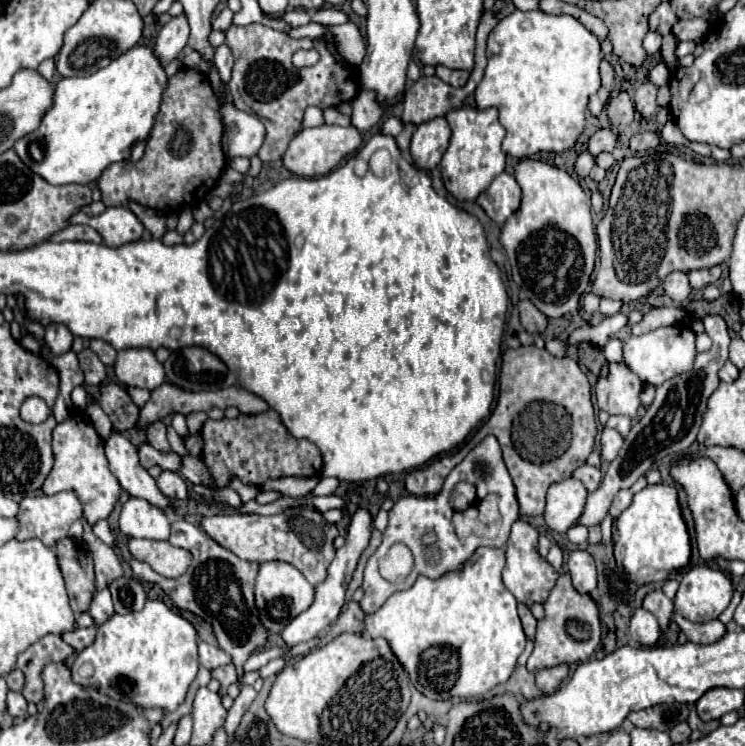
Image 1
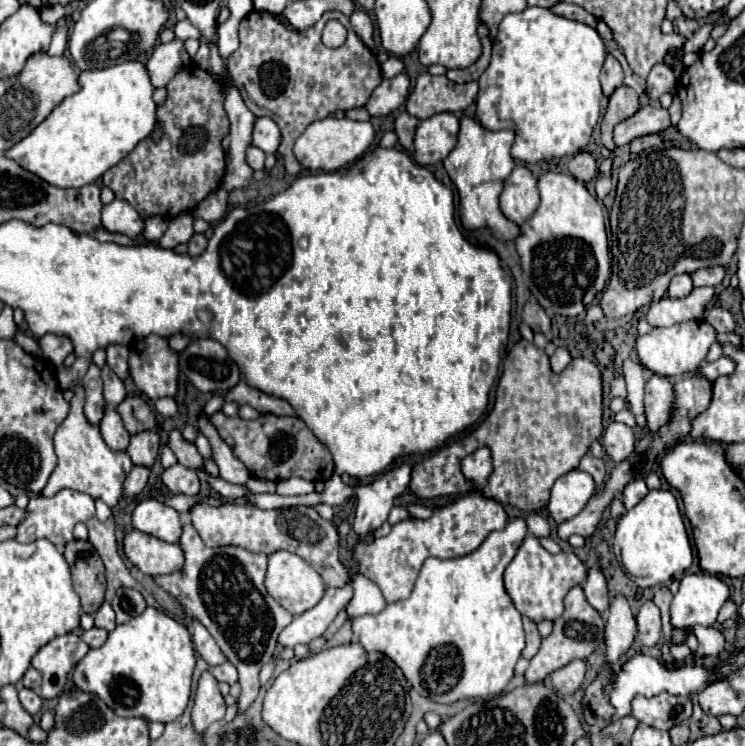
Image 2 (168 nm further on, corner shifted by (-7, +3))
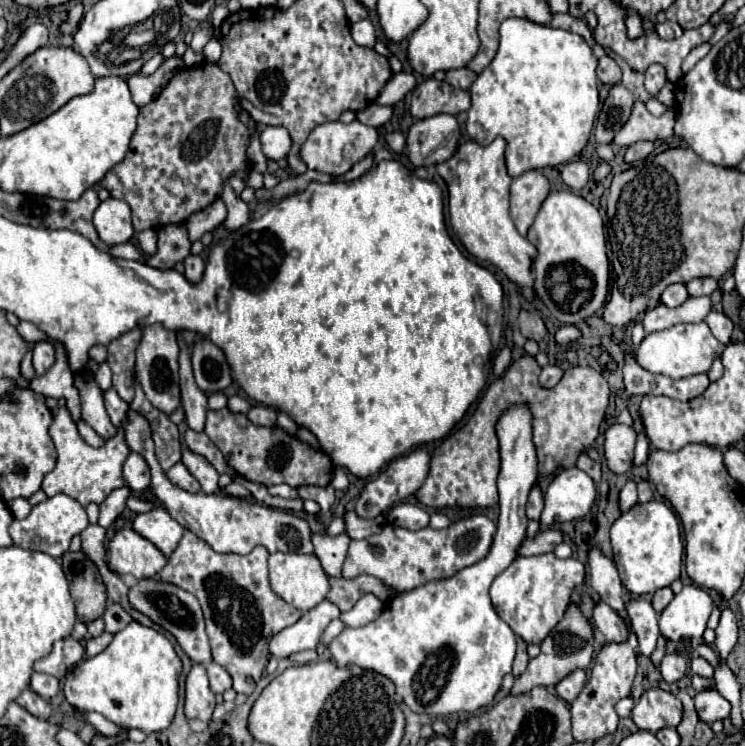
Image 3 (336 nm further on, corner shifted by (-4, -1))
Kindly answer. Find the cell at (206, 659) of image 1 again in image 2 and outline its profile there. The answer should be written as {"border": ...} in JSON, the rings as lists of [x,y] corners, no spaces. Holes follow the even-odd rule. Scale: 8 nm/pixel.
{"border":[[[192,618],[190,634],[192,634],[192,642],[194,642],[196,652],[198,652],[210,666],[216,666],[216,664],[226,662],[226,658],[224,658],[224,654],[220,652],[216,640],[210,636],[210,632],[208,632],[196,618]]]}

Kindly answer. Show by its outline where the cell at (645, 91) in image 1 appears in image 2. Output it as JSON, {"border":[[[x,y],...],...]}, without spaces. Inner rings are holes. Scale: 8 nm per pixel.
{"border":[[[656,64],[648,74],[646,94],[650,100],[658,100],[664,92],[674,88],[674,84],[676,84],[676,78],[674,78],[672,70],[666,64]]]}

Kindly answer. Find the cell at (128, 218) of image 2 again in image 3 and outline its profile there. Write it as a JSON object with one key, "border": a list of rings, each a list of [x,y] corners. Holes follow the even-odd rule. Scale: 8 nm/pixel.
{"border":[[[109,198],[99,204],[93,216],[93,224],[107,246],[129,242],[135,234],[131,224],[131,208],[117,198]]]}

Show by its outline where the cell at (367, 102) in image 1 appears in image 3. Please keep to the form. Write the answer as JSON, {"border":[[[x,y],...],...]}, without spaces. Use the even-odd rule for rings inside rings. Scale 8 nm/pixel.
{"border":[[[407,72],[393,74],[391,80],[385,84],[385,88],[379,92],[379,96],[377,96],[375,102],[381,104],[381,106],[395,106],[413,88],[415,88],[415,76],[413,74],[407,74]]]}

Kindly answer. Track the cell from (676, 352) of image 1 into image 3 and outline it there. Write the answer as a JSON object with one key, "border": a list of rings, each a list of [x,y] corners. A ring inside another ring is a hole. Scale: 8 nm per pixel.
{"border":[[[705,322],[699,324],[677,324],[661,332],[653,332],[643,338],[635,352],[635,360],[641,368],[653,372],[653,374],[663,374],[669,378],[685,378],[701,372],[709,372],[713,358],[717,358],[723,352],[725,344],[721,344],[709,330]]]}

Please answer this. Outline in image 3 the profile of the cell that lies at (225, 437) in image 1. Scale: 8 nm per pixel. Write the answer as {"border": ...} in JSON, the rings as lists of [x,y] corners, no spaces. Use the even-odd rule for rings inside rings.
{"border":[[[227,408],[209,412],[205,434],[221,450],[227,464],[251,482],[263,486],[285,482],[299,488],[307,484],[327,486],[333,478],[333,462],[325,452],[311,448],[307,442],[301,442],[297,436],[291,436],[277,426],[255,426],[245,414],[231,414]]]}

